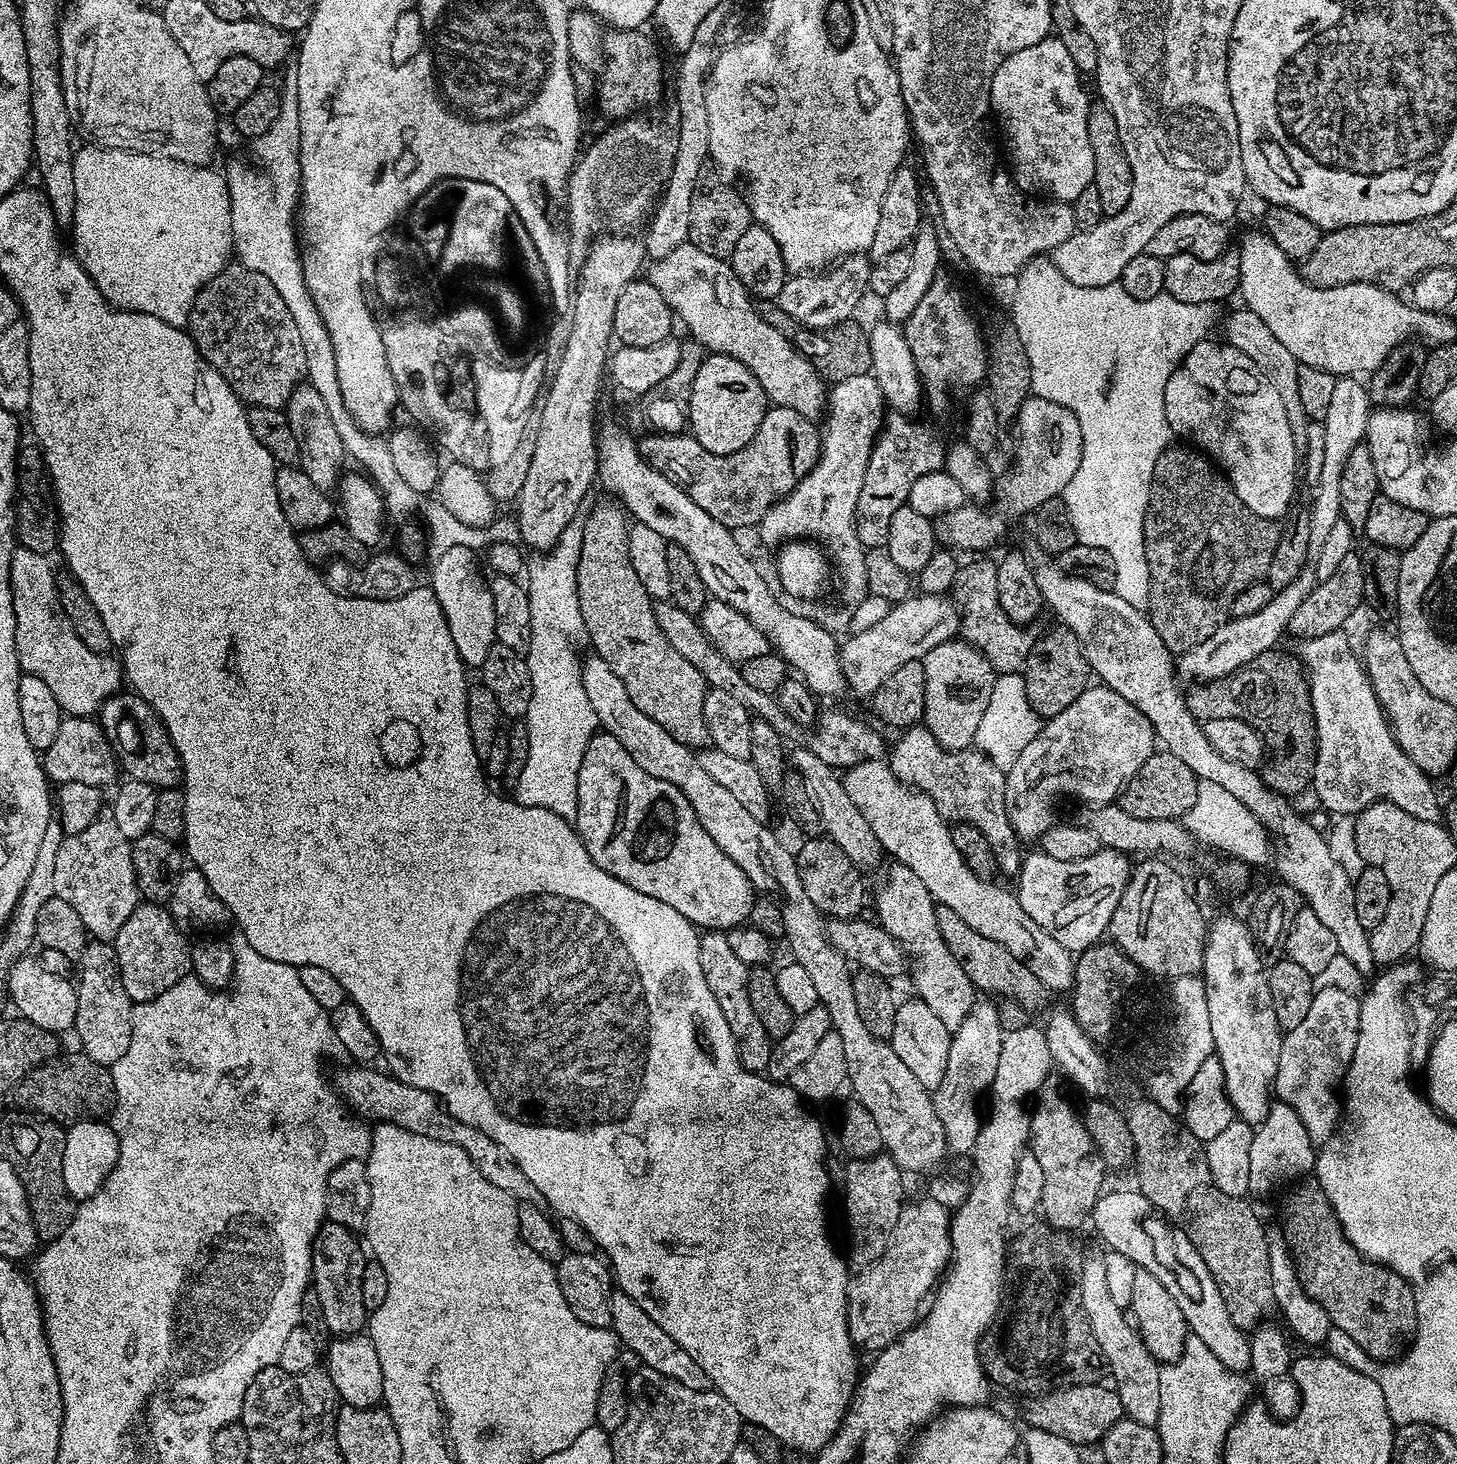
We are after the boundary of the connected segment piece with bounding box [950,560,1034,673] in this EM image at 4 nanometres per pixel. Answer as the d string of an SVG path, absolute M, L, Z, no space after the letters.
M980 560L977 564L966 565L965 568L964 565L957 567L950 596L960 610L959 635L964 641L974 645L997 673L1023 669L1028 651L1032 649L1034 636L1033 633L1028 633L1027 627L1013 622L1002 610L998 602L996 564L993 561Z

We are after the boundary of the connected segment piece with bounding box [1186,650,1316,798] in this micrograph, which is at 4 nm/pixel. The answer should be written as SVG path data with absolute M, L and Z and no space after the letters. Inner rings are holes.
M1276 650L1265 652L1220 680L1197 683L1193 687L1196 689L1187 693L1186 699L1188 709L1201 722L1214 718L1240 718L1255 722L1254 727L1270 753L1262 772L1264 782L1281 796L1292 798L1295 792L1307 793L1312 783L1316 761L1316 723L1312 721L1312 703L1301 661L1278 653Z

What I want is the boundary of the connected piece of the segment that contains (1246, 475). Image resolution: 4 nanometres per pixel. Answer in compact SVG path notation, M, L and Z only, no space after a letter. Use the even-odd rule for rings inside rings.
M1205 338L1198 341L1170 374L1164 395L1164 417L1169 422L1169 430L1173 437L1181 436L1184 439L1181 441L1195 446L1205 456L1220 456L1222 463L1228 468L1230 479L1236 480L1234 494L1238 494L1238 498L1242 498L1242 502L1247 508L1254 510L1254 514L1258 514L1262 518L1279 521L1280 516L1287 517L1289 515L1289 513L1287 514L1288 503L1291 502L1292 495L1296 492L1296 460L1298 464L1298 450L1294 446L1294 434L1290 422L1286 422L1286 409L1282 407L1282 398L1278 398L1278 390L1274 390L1274 386L1270 386L1270 378L1266 378L1266 374L1262 374L1262 370L1258 370L1258 366L1253 360L1246 358L1246 354L1242 354L1242 350L1230 346L1227 342L1221 342L1219 339L1217 339L1218 341L1212 339Z

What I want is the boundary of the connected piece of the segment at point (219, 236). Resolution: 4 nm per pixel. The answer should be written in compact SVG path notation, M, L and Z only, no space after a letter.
M76 148L74 158L74 218L70 235L72 235L72 248L77 260L84 265L88 276L98 286L98 290L108 299L114 308L122 308L126 312L141 312L142 314L154 314L154 318L162 318L175 328L184 328L188 322L188 315L192 309L192 303L197 294L202 290L210 278L217 276L220 271L227 268L233 259L233 249L230 228L230 194L228 193L228 181L223 175L215 172L215 167L201 166L199 164L187 164L181 160L172 160L163 154L151 152L130 152L123 148Z

